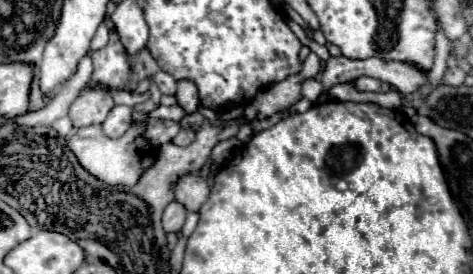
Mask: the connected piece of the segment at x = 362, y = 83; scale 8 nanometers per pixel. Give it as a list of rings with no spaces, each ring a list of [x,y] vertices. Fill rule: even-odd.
[[[368,76],[358,78],[358,80],[356,80],[356,88],[358,88],[358,90],[370,90],[370,92],[388,92],[388,90],[390,90],[390,86],[388,86],[386,82],[380,82],[380,80],[368,78]]]

